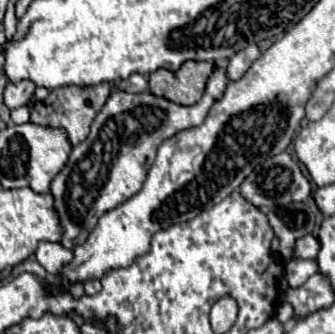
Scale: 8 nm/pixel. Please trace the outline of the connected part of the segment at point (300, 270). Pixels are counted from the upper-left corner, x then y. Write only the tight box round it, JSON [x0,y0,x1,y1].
[285,260,317,288]

